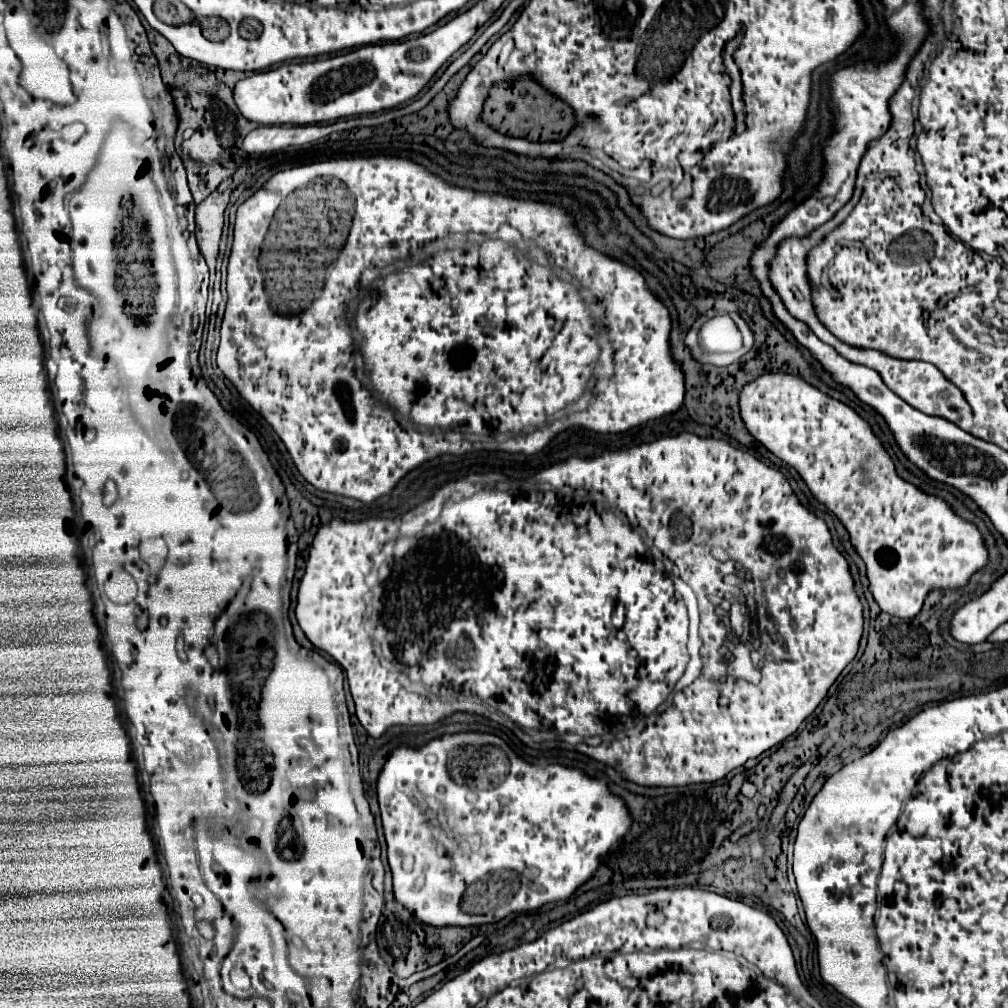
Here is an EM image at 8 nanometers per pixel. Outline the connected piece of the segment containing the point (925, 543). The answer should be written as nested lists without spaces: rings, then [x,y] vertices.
[[[765,372],[761,376],[757,376],[753,382],[747,382],[739,394],[739,414],[741,414],[741,420],[747,428],[747,432],[759,442],[763,444],[773,456],[777,456],[779,460],[783,460],[787,466],[795,468],[797,474],[801,476],[801,480],[807,484],[809,492],[815,496],[815,500],[819,500],[827,510],[831,510],[839,522],[845,526],[845,530],[849,532],[849,540],[851,540],[851,546],[855,548],[855,552],[859,554],[859,558],[865,562],[865,570],[867,570],[867,580],[869,580],[869,592],[873,594],[875,602],[879,604],[879,608],[891,616],[897,616],[897,618],[913,618],[927,594],[931,590],[957,590],[957,588],[963,588],[971,576],[983,568],[987,568],[989,564],[989,548],[985,546],[985,540],[981,536],[981,532],[977,530],[977,526],[965,518],[961,518],[953,506],[943,500],[941,496],[935,496],[935,494],[925,494],[921,488],[917,488],[915,484],[903,480],[897,472],[895,472],[895,466],[893,466],[893,460],[889,456],[889,452],[883,448],[883,444],[879,442],[879,438],[873,434],[871,426],[853,410],[849,408],[847,404],[823,394],[819,388],[811,386],[809,382],[805,382],[799,374],[789,374],[789,372]]]

